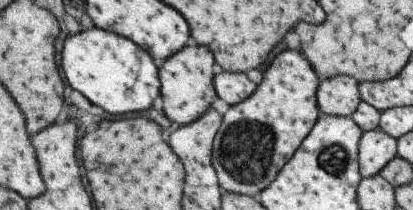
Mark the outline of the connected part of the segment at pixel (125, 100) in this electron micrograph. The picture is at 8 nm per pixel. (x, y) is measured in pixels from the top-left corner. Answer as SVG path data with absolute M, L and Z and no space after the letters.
M94 25L66 37L61 55L61 67L67 77L67 83L75 91L85 95L91 104L103 107L111 115L125 115L125 113L147 111L157 95L160 95L159 72L153 60L151 54L146 49L140 48L132 39Z

